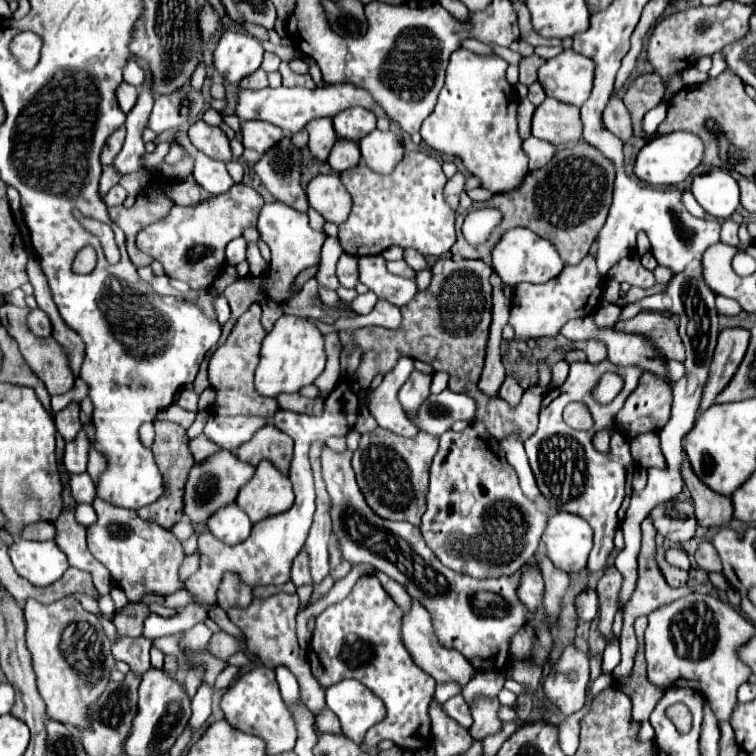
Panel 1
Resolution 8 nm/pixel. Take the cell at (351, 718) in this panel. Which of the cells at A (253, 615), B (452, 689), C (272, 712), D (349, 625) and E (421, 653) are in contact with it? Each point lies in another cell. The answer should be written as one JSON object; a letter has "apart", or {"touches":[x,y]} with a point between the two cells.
{"A":{"touches":[325,697]},"B":"apart","C":"apart","D":{"touches":[372,692]},"E":"apart"}

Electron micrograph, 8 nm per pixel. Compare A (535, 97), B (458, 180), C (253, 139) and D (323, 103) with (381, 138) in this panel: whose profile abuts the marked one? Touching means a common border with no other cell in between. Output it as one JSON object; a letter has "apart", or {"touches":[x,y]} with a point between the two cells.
{"A":"apart","B":"apart","C":"apart","D":"apart"}

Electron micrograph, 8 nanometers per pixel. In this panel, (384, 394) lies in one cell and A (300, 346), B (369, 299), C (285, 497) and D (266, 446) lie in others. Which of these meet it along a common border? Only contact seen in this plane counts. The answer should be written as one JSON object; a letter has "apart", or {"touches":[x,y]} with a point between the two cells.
{"A":"apart","B":"apart","C":"apart","D":"apart"}

